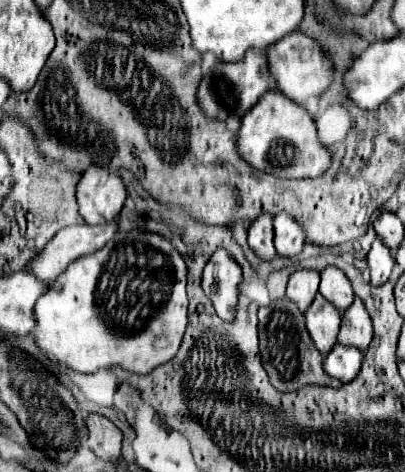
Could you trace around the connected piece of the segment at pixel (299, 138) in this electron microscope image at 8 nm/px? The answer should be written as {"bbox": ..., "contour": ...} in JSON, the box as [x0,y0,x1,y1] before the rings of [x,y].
{"bbox":[237,91,331,177],"contour":[[[269,91],[259,97],[257,105],[241,117],[237,131],[237,151],[251,167],[271,173],[275,177],[319,177],[331,165],[331,153],[317,141],[313,117],[303,105],[285,101],[281,93]]]}

